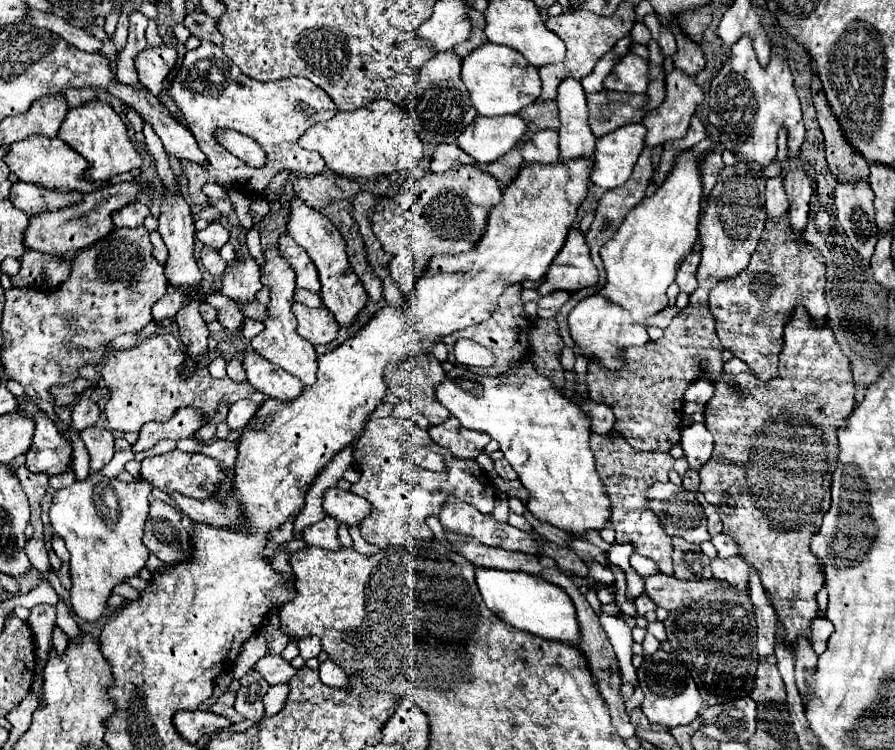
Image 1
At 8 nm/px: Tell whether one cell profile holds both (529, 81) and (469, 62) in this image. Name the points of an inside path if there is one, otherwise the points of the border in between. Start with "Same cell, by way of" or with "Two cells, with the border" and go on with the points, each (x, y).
Same cell, by way of (526, 79)

